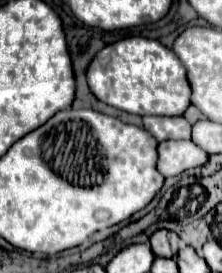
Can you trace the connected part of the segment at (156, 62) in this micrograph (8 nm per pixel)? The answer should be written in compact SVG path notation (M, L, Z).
M146 37L118 39L90 61L86 81L94 97L110 107L136 115L182 115L190 105L190 85L178 57L162 43Z

